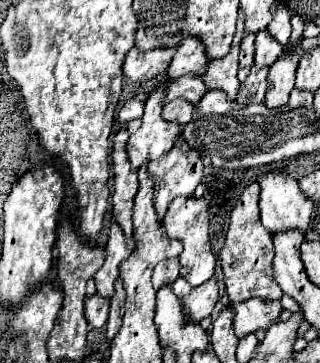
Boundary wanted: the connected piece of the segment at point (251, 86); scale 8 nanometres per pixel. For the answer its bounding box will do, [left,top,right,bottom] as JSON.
[237,67,267,103]

